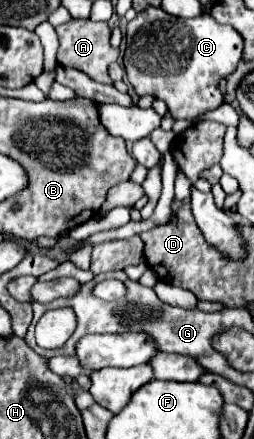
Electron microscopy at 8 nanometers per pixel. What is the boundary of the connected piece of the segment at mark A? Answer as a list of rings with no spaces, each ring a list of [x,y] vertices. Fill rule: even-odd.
[[[70,20],[56,28],[60,48],[58,48],[58,64],[66,68],[76,68],[88,74],[92,80],[102,84],[112,84],[112,78],[108,76],[108,66],[118,60],[118,48],[110,44],[110,26],[108,22],[92,22],[92,20]]]

